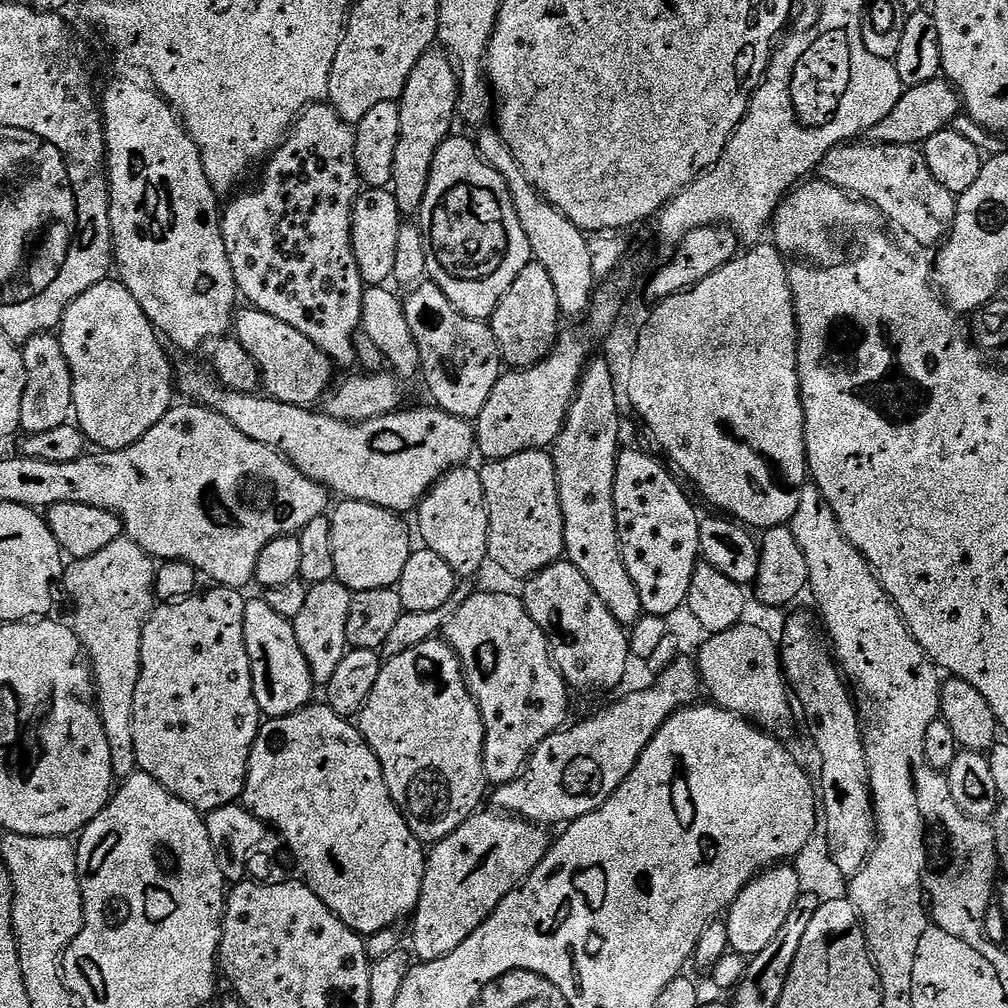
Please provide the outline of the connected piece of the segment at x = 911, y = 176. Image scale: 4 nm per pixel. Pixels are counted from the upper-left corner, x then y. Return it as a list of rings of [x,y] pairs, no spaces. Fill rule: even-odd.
[[[845,142],[831,148],[820,163],[819,179],[871,204],[910,239],[933,246],[943,242],[954,226],[957,197],[930,174],[923,151],[911,144],[860,143],[864,142]]]

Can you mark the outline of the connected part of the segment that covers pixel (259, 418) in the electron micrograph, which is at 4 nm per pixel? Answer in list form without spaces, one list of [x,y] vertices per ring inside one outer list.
[[[192,364],[179,365],[178,388],[189,392],[193,401],[199,402],[203,407],[225,416],[232,425],[246,438],[254,438],[254,442],[262,442],[262,446],[270,446],[275,452],[286,457],[290,463],[306,478],[316,484],[324,485],[329,493],[345,500],[370,502],[374,506],[382,506],[386,510],[397,514],[405,514],[417,507],[424,495],[437,484],[453,468],[469,463],[474,456],[476,448],[476,434],[473,425],[467,420],[458,418],[449,412],[435,406],[428,408],[405,407],[399,412],[391,412],[382,418],[370,418],[364,422],[351,424],[325,414],[323,411],[312,412],[311,407],[298,404],[283,404],[273,400],[267,394],[256,392],[230,392],[223,384],[204,380],[204,376]]]

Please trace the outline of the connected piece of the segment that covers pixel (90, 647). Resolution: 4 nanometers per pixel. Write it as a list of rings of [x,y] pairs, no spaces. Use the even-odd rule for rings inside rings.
[[[121,536],[116,539],[110,545],[106,546],[105,549],[98,551],[96,555],[90,555],[85,561],[79,561],[77,564],[67,565],[64,569],[64,573],[61,576],[60,584],[61,587],[65,588],[66,592],[70,596],[76,596],[78,594],[86,594],[84,601],[80,602],[76,606],[76,614],[74,616],[74,622],[72,621],[72,629],[75,635],[79,638],[81,647],[88,652],[92,658],[90,659],[92,665],[93,681],[94,681],[94,692],[96,695],[96,705],[100,711],[100,720],[103,723],[103,729],[106,731],[106,740],[110,745],[110,758],[111,758],[111,768],[112,774],[115,779],[125,780],[133,775],[137,771],[137,755],[134,751],[134,728],[133,728],[133,710],[134,710],[134,693],[137,690],[138,678],[141,674],[141,638],[142,630],[144,629],[144,623],[152,615],[155,606],[155,592],[154,592],[154,582],[155,576],[157,574],[156,564],[153,557],[148,556],[144,550],[133,540],[129,539],[127,536]]]

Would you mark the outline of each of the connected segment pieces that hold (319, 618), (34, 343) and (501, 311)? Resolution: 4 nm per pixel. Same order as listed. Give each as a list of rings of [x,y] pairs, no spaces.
[[[333,578],[313,584],[306,594],[306,602],[301,612],[293,618],[294,634],[302,654],[310,666],[313,685],[326,686],[338,670],[338,662],[350,651],[346,638],[346,618],[350,618],[350,602],[354,593],[345,584]]]
[[[41,334],[22,345],[26,366],[26,390],[22,394],[20,427],[28,434],[42,434],[54,430],[54,426],[69,423],[72,410],[72,375],[66,362],[66,354],[56,334]]]
[[[535,262],[528,264],[522,274],[514,278],[514,286],[510,286],[502,302],[498,302],[490,323],[500,347],[501,361],[509,369],[529,368],[552,353],[562,331],[562,317],[558,298],[554,295],[554,282],[550,282],[550,274],[546,274],[542,265]]]

